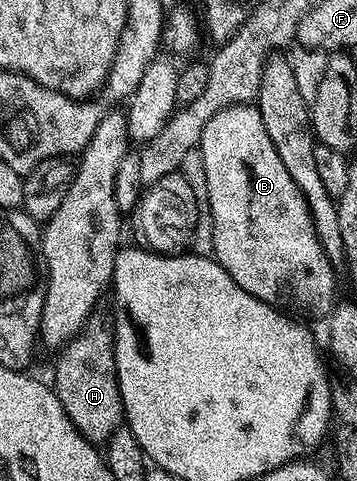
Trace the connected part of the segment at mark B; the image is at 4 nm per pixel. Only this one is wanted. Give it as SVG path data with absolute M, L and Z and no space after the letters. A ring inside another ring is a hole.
M256 104L216 113L207 127L203 127L199 148L203 167L207 170L207 195L211 199L213 220L213 257L217 264L225 268L227 275L231 275L243 291L255 295L255 299L293 315L306 313L309 317L328 318L335 308L335 267L319 243L319 235L315 235L311 211L295 179L287 175L287 167L283 167L283 159L279 159L279 151L275 151L275 143L271 143L267 127L263 127Z

